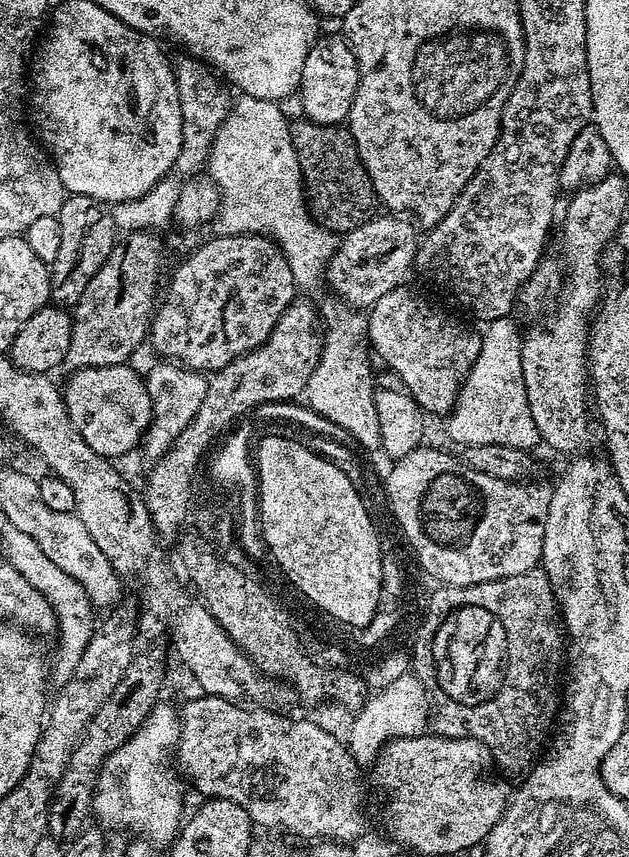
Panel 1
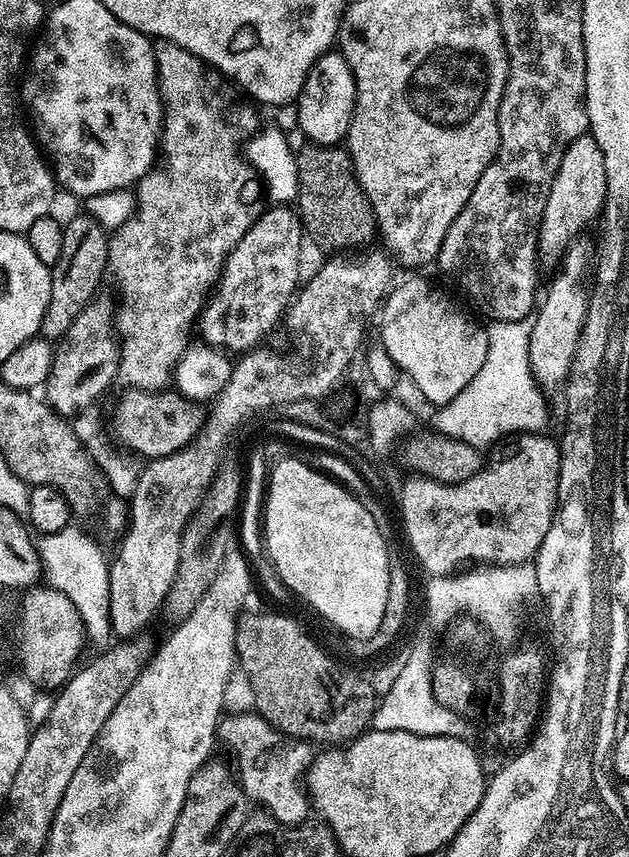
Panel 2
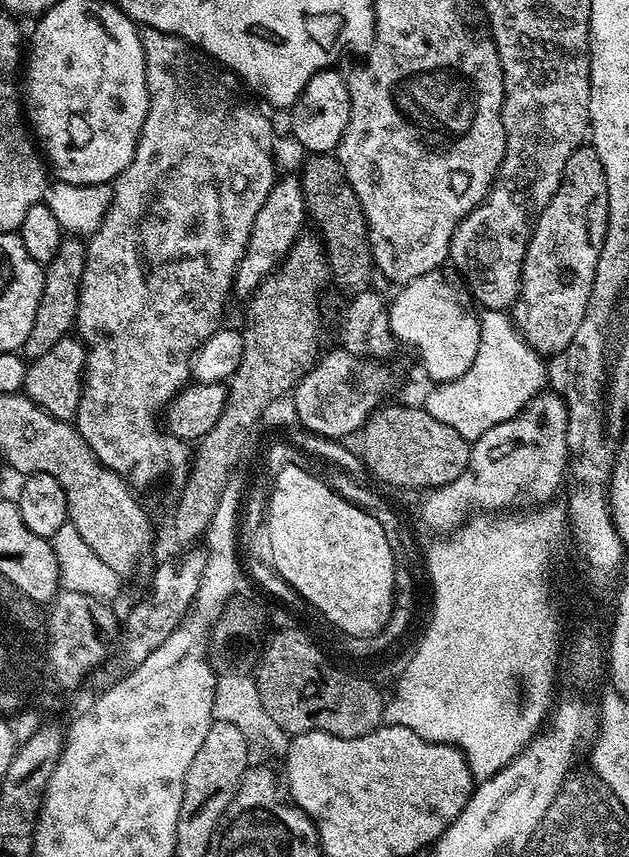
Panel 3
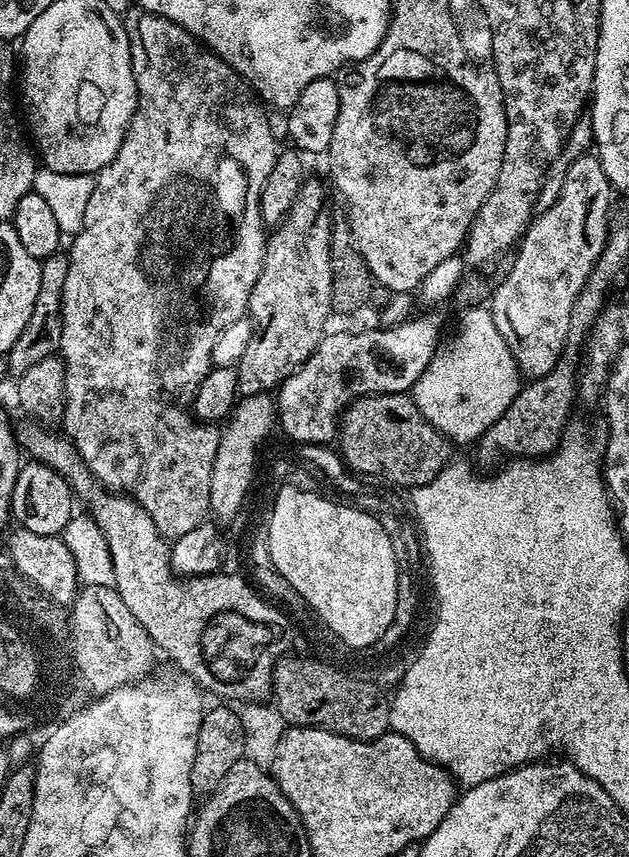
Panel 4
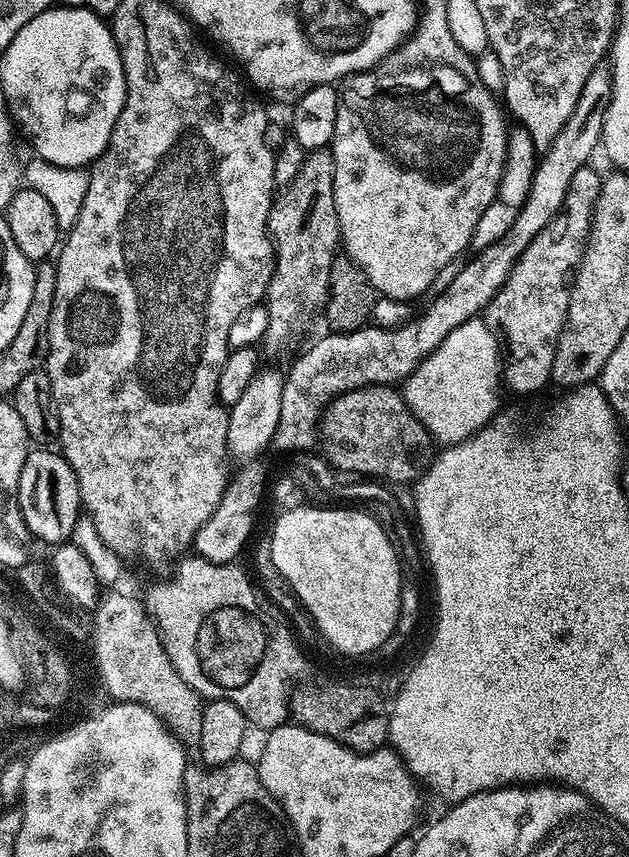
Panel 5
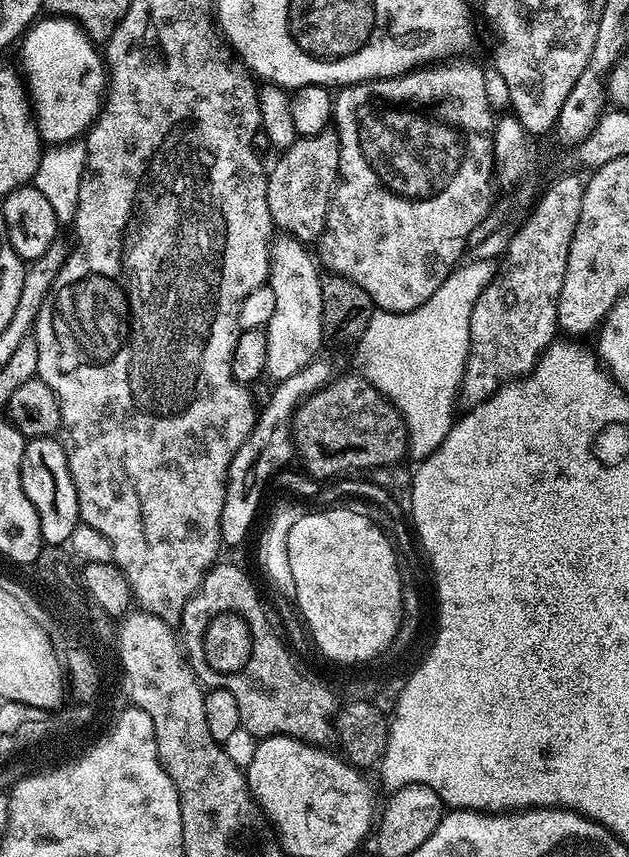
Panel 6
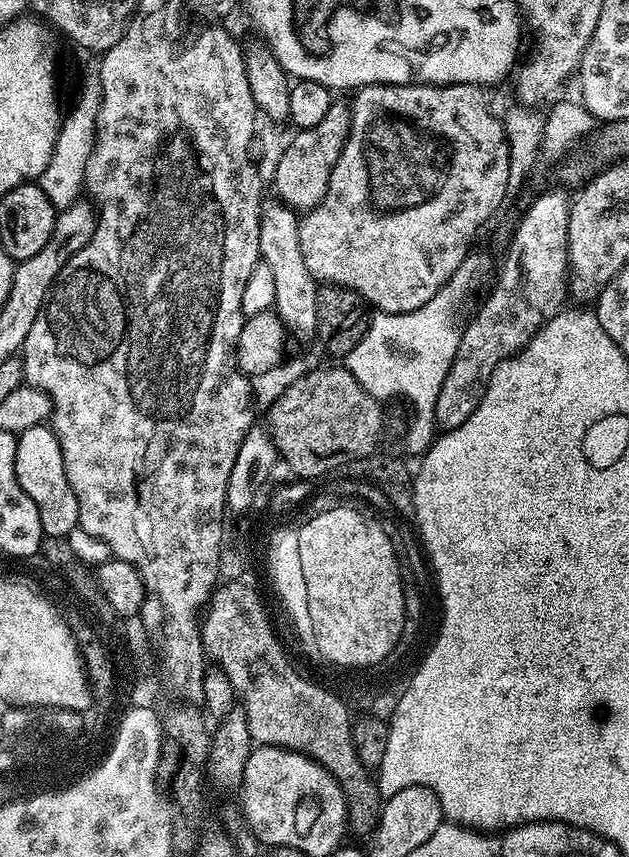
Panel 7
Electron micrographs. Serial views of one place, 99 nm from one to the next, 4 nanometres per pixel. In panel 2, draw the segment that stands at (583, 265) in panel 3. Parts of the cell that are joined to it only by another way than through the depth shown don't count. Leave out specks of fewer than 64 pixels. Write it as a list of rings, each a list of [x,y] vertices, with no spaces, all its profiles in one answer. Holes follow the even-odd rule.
[[[585,134],[570,142],[566,154],[562,154],[562,162],[558,166],[558,174],[550,186],[550,194],[546,198],[546,210],[540,223],[540,242],[538,260],[541,265],[555,269],[564,259],[566,250],[581,235],[580,232],[592,219],[599,217],[604,210],[606,198],[606,162],[602,158],[602,150],[591,134]]]

